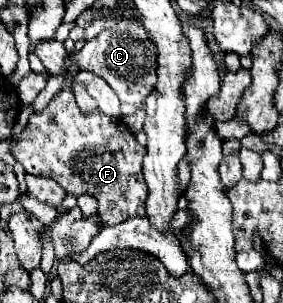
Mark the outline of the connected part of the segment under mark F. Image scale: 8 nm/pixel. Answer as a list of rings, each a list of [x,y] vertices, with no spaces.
[[[71,90],[59,92],[43,112],[31,114],[29,124],[25,126],[21,136],[17,136],[17,160],[23,164],[25,172],[55,180],[67,194],[95,196],[99,202],[99,218],[101,224],[105,226],[119,224],[133,216],[145,216],[147,184],[143,180],[143,164],[141,164],[145,154],[147,154],[145,146],[141,146],[135,140],[131,130],[119,118],[109,118],[101,112],[81,114]]]

